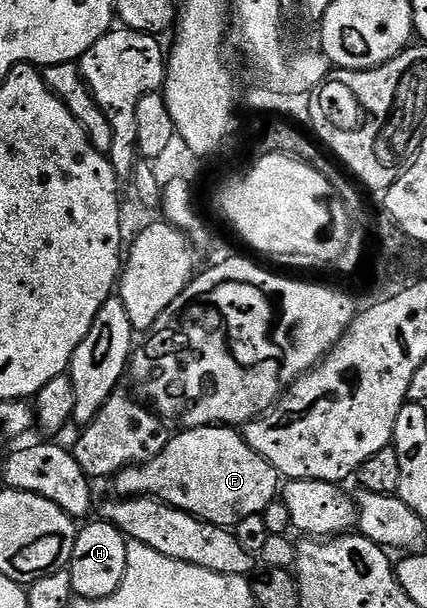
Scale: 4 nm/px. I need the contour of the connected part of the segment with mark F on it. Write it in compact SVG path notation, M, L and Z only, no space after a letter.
M202 426L201 428L193 428L192 430L180 429L176 436L168 437L167 446L157 455L156 458L150 458L148 462L137 466L128 466L126 470L120 470L114 475L113 483L115 482L115 494L119 496L150 496L159 499L160 502L167 502L170 506L177 507L178 510L183 510L187 514L194 514L197 518L202 518L205 522L213 522L216 526L227 526L235 524L231 522L239 522L242 518L251 518L262 515L263 509L273 501L276 501L277 495L281 490L281 476L277 473L265 459L257 452L253 452L253 448L249 448L249 444L243 439L242 433L238 429L229 426Z

